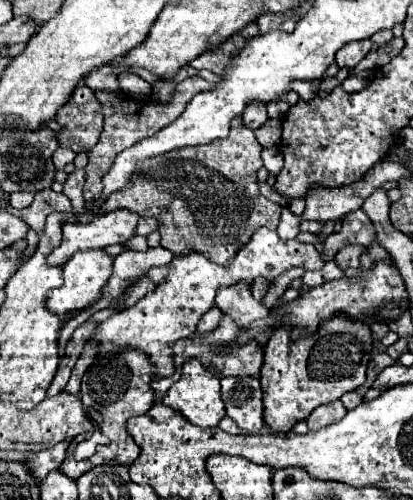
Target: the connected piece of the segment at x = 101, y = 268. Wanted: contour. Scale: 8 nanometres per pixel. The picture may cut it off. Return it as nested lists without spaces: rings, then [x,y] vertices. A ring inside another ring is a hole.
[[[86,249],[86,251],[78,251],[74,257],[70,257],[64,265],[64,285],[50,291],[46,307],[50,307],[54,313],[64,315],[68,311],[82,311],[86,307],[90,307],[92,303],[96,303],[102,297],[102,289],[108,283],[110,275],[112,275],[112,263],[114,257],[108,255],[104,249]]]

